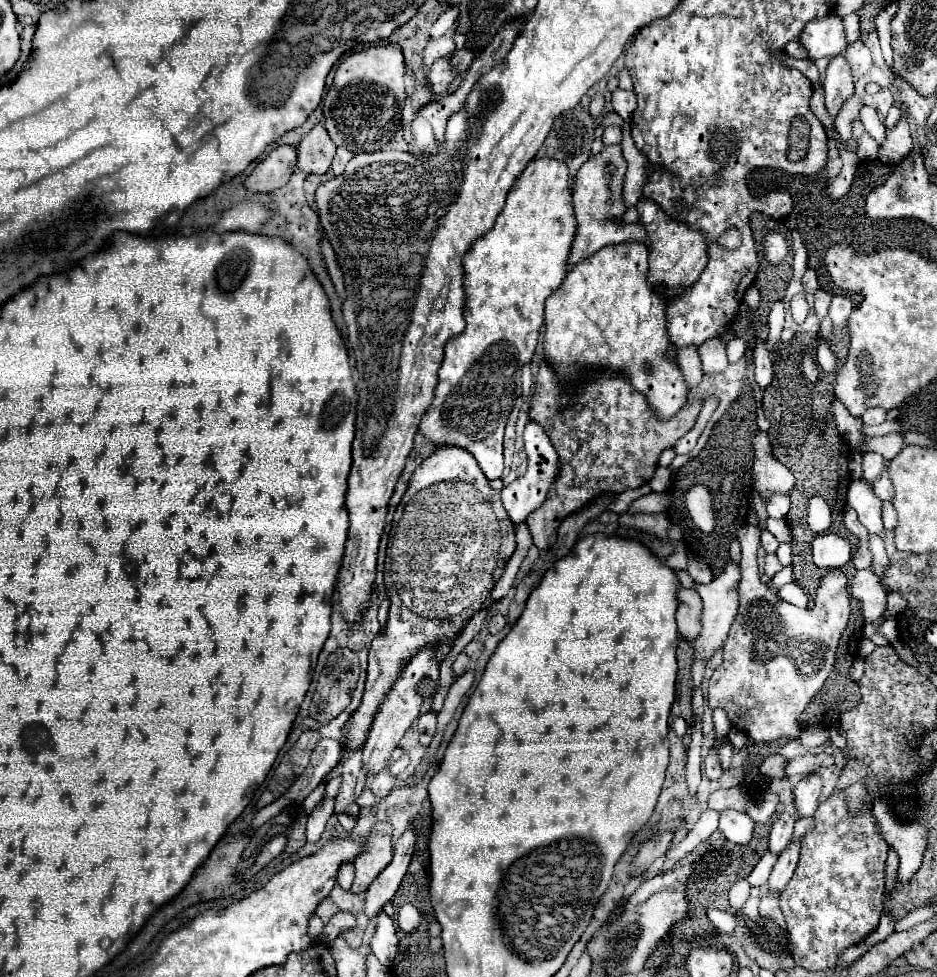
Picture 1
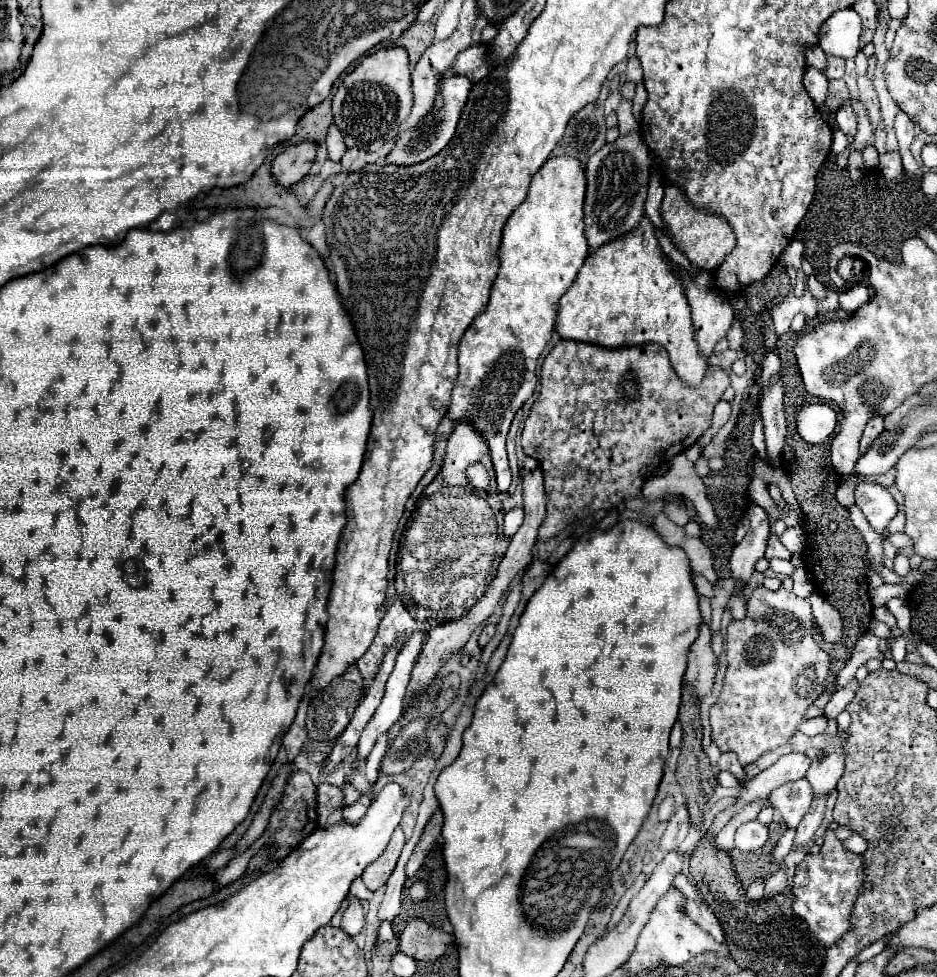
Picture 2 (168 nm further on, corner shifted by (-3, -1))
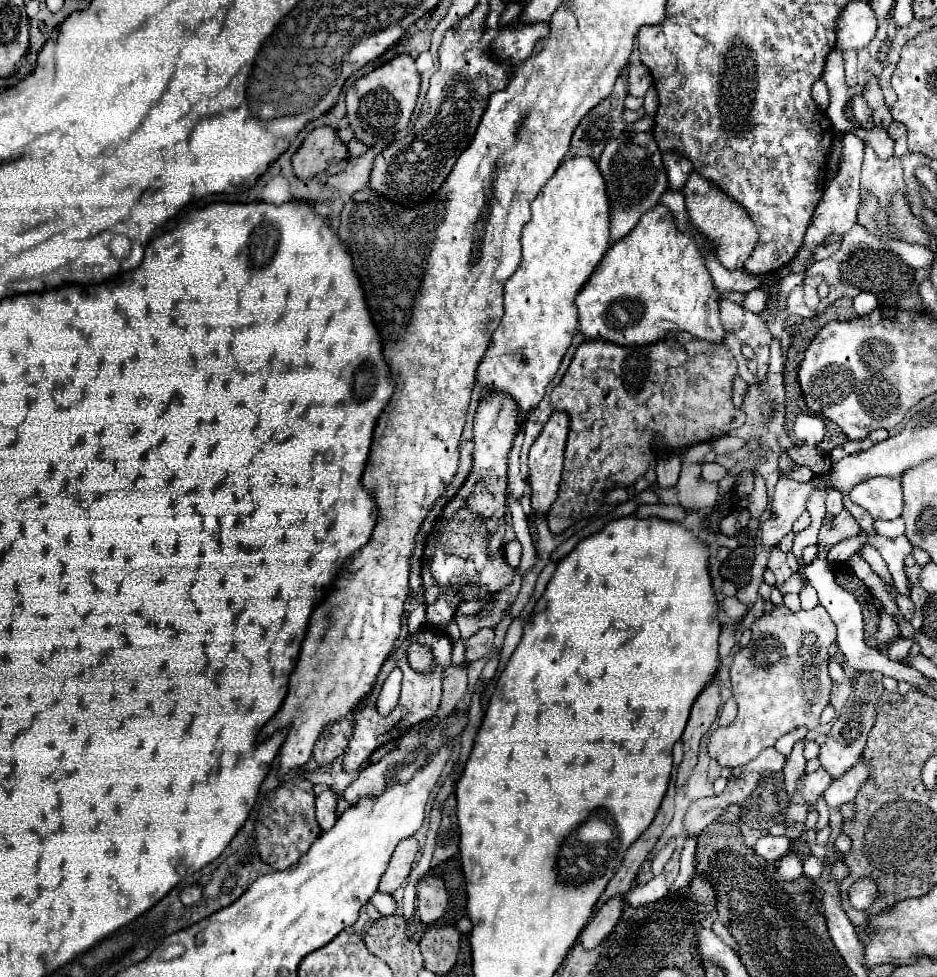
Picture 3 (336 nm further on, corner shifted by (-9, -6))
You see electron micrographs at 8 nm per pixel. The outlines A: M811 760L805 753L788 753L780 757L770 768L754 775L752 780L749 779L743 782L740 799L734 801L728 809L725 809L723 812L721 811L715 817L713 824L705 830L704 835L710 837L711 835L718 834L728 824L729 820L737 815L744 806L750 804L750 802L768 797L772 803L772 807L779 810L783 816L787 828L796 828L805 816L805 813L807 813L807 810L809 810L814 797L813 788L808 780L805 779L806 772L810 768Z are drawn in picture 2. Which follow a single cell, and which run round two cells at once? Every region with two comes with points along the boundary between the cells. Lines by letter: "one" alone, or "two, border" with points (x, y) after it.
A: two, border (804, 777), (789, 780), (779, 785), (768, 796)

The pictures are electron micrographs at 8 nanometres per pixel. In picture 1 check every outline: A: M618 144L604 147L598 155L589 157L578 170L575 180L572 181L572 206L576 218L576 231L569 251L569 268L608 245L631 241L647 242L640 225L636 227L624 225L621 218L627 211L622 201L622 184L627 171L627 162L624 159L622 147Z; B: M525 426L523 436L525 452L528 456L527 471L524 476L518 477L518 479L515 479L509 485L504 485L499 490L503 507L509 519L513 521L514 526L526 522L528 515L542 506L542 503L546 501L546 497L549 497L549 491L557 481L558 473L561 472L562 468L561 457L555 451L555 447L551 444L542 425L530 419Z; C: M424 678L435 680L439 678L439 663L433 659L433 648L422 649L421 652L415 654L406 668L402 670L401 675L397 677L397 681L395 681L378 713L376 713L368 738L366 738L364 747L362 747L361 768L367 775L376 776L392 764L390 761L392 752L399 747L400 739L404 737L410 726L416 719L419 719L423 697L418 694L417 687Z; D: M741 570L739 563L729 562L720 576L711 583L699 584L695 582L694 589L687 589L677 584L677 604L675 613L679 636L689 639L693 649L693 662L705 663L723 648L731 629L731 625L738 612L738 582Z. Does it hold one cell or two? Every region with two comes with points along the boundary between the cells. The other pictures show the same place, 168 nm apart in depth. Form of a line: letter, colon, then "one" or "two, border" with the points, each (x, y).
A: one
B: one
C: one
D: two, border (694, 588), (700, 598), (702, 607), (699, 632), (690, 641)

